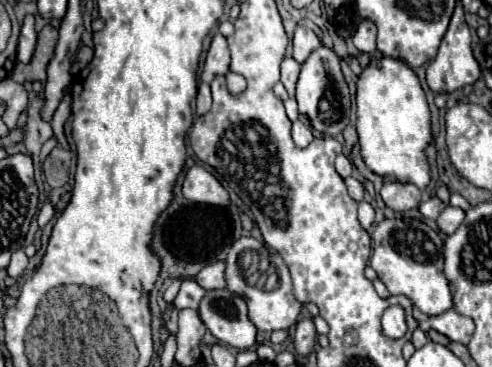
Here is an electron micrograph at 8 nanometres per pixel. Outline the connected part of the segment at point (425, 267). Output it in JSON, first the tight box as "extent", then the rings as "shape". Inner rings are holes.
{"extent":[370,218,454,316],"shape":[[[386,218],[380,224],[376,224],[374,234],[372,234],[370,266],[376,270],[378,278],[384,282],[384,286],[388,288],[388,292],[392,296],[396,296],[396,294],[408,296],[412,300],[414,308],[418,308],[420,312],[424,312],[428,316],[438,316],[454,306],[448,280],[444,278],[444,242],[438,236],[438,232],[434,232],[424,222],[408,220],[408,218]]]}

